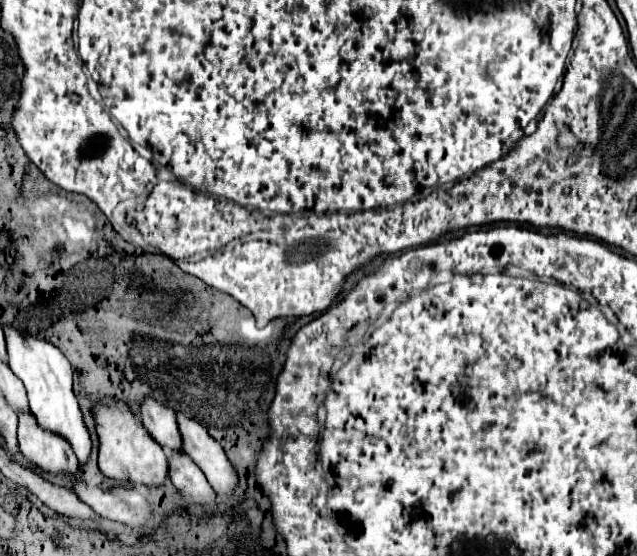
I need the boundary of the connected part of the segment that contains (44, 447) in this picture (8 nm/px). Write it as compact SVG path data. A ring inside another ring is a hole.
M31 411L19 413L19 449L21 453L41 469L49 473L69 475L73 477L79 469L77 457L73 449L61 435L53 435L53 431L45 431L37 419L33 419Z

